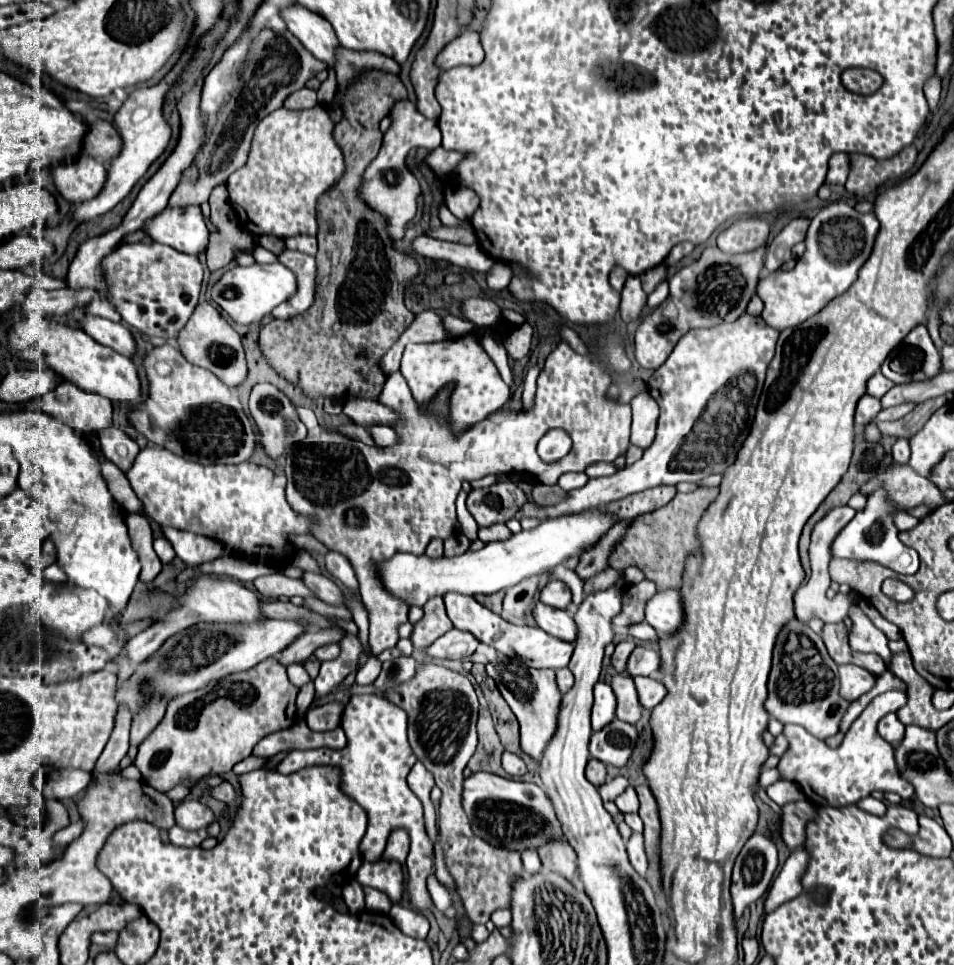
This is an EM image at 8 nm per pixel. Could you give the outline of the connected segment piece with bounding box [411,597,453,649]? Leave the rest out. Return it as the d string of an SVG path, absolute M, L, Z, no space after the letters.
M441 597L429 599L423 607L423 613L425 613L423 619L415 623L415 629L411 635L411 643L415 649L427 649L437 637L453 629L453 623L445 613L445 605Z

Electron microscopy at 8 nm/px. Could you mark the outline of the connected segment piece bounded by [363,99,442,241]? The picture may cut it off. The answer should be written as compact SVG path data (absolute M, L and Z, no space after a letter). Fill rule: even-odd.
M409 99L397 101L391 107L389 119L391 125L383 135L383 145L377 157L363 173L363 201L367 201L371 209L387 217L387 233L391 241L401 241L405 237L405 225L413 219L417 211L417 197L421 193L417 179L409 173L409 169L405 169L405 155L411 147L417 147L419 144L441 144L442 135L439 133L437 121L431 121L417 113L415 105Z

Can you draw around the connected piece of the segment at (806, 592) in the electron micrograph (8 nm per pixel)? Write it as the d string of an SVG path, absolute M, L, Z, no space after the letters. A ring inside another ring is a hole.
M813 565L809 583L799 587L799 591L795 593L795 615L803 617L803 623L807 623L811 617L819 617L825 623L839 623L847 617L853 599L843 595L827 599L825 591L829 589L829 583L831 579L827 567Z

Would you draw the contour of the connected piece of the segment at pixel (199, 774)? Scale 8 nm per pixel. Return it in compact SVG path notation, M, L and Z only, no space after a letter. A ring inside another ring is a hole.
M271 657L255 665L255 669L235 673L231 677L223 677L223 681L179 695L175 697L175 701L169 701L163 721L139 745L133 765L141 771L143 781L151 785L153 789L157 789L159 793L167 793L183 779L203 779L207 775L223 775L231 771L235 763L249 757L253 747L259 743L259 739L293 725L297 693L299 693L299 687L295 687L287 679L285 667Z

